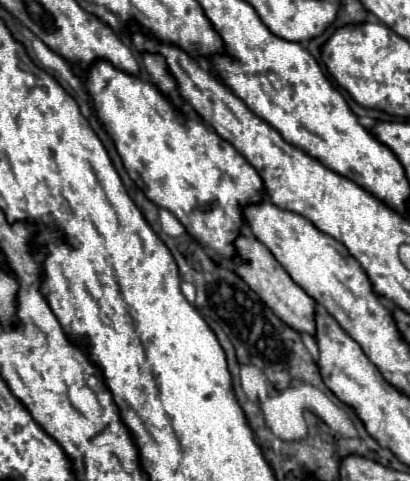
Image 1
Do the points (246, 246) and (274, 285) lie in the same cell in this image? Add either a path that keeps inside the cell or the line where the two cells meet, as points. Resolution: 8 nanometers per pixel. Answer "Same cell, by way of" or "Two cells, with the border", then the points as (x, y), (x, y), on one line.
Same cell, by way of (273, 277)

